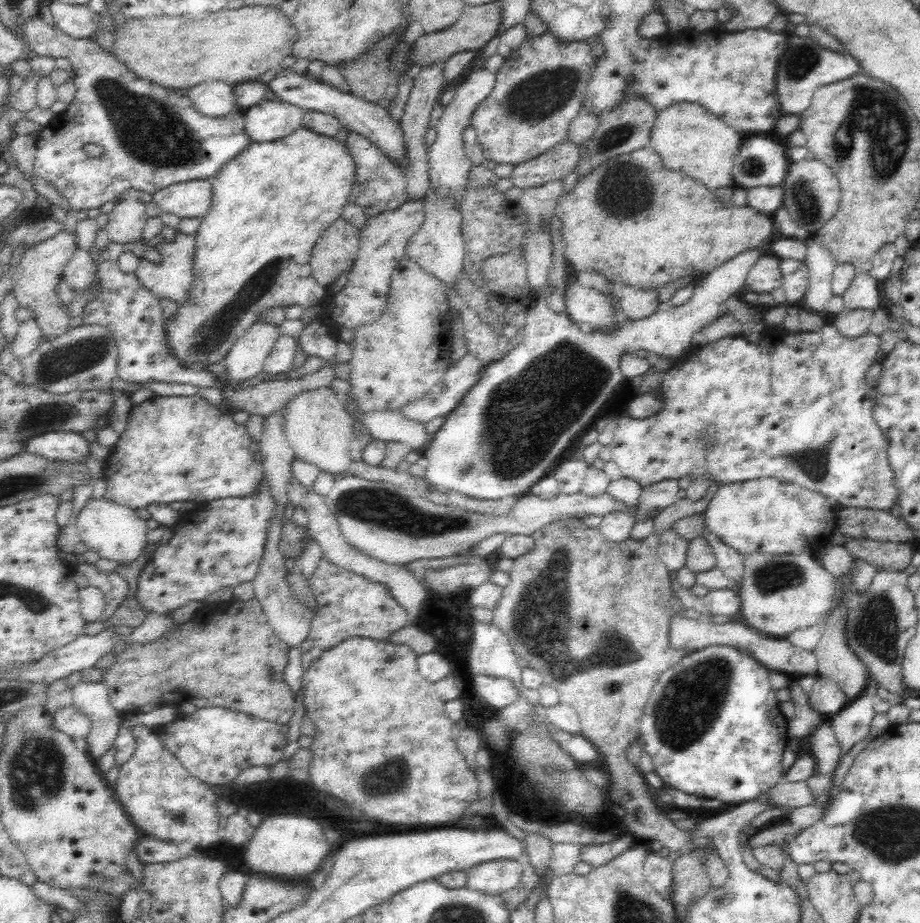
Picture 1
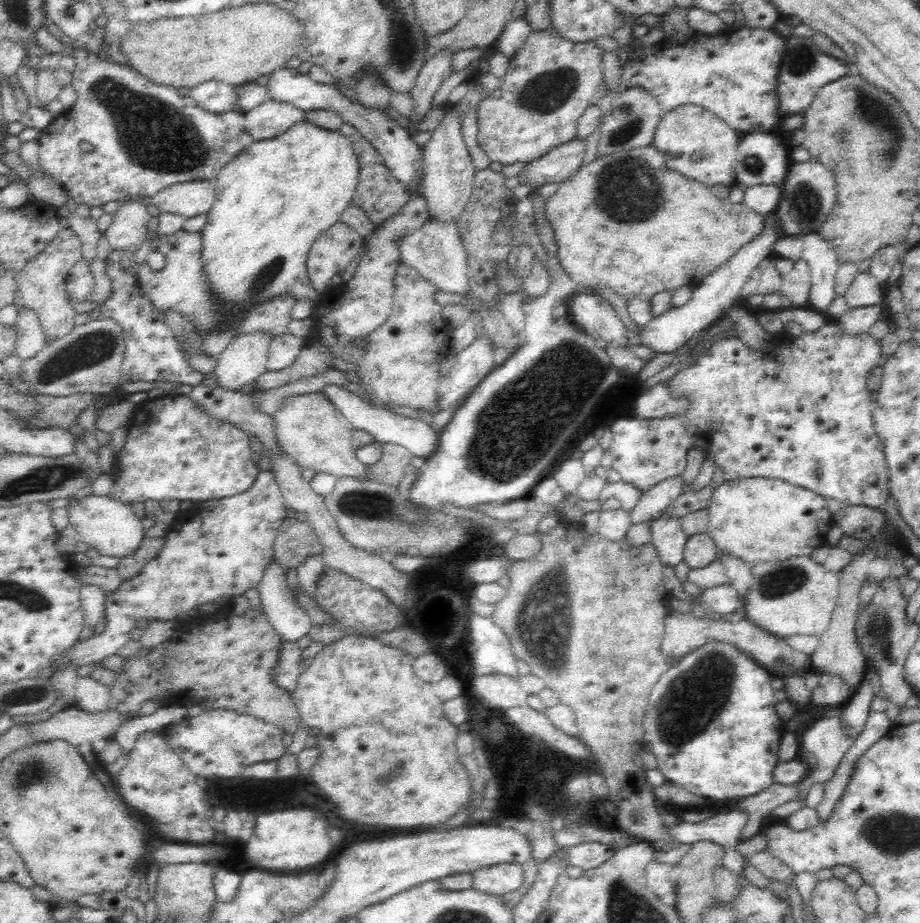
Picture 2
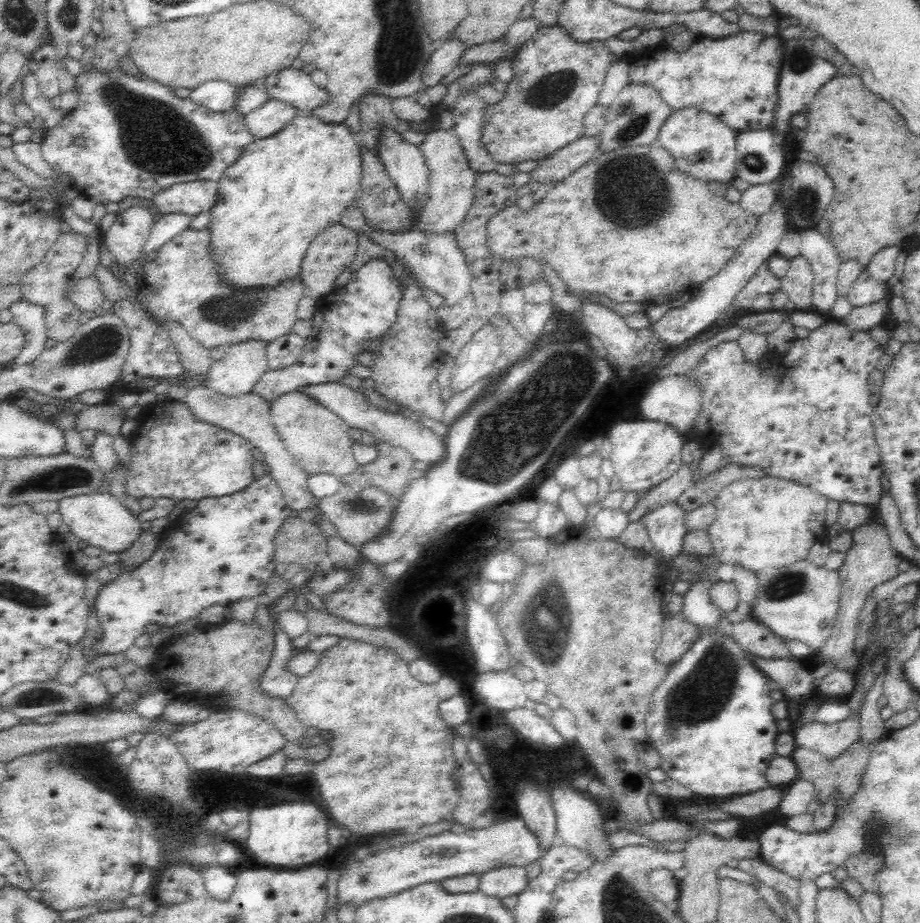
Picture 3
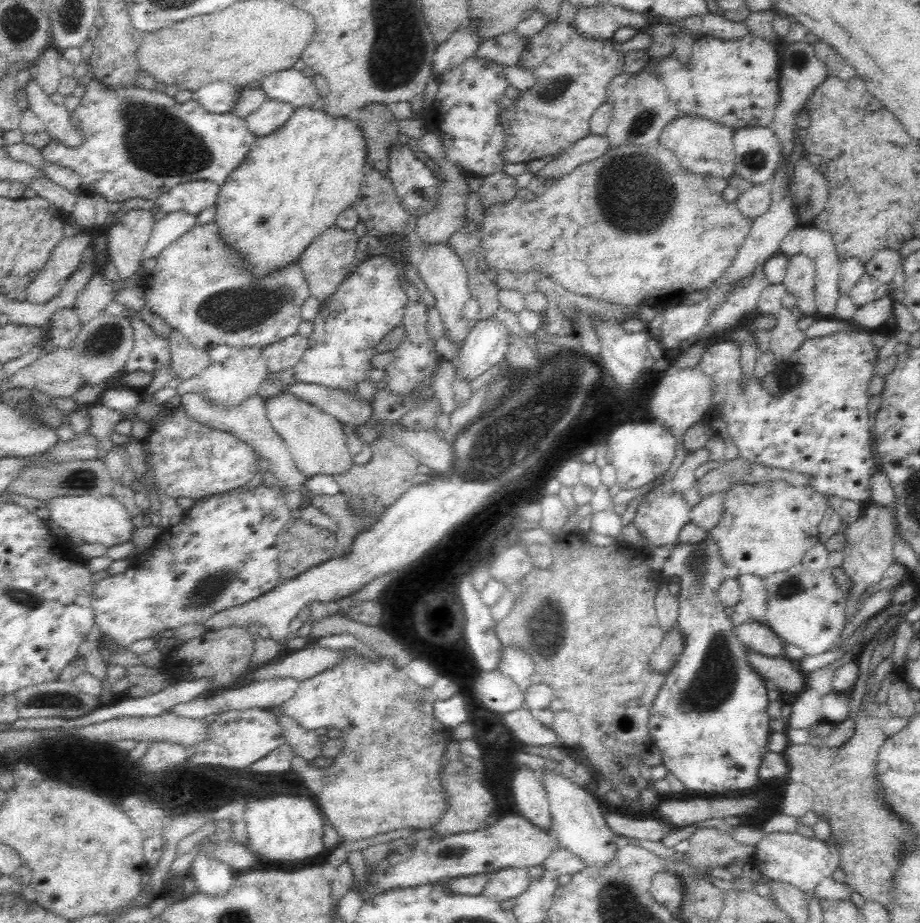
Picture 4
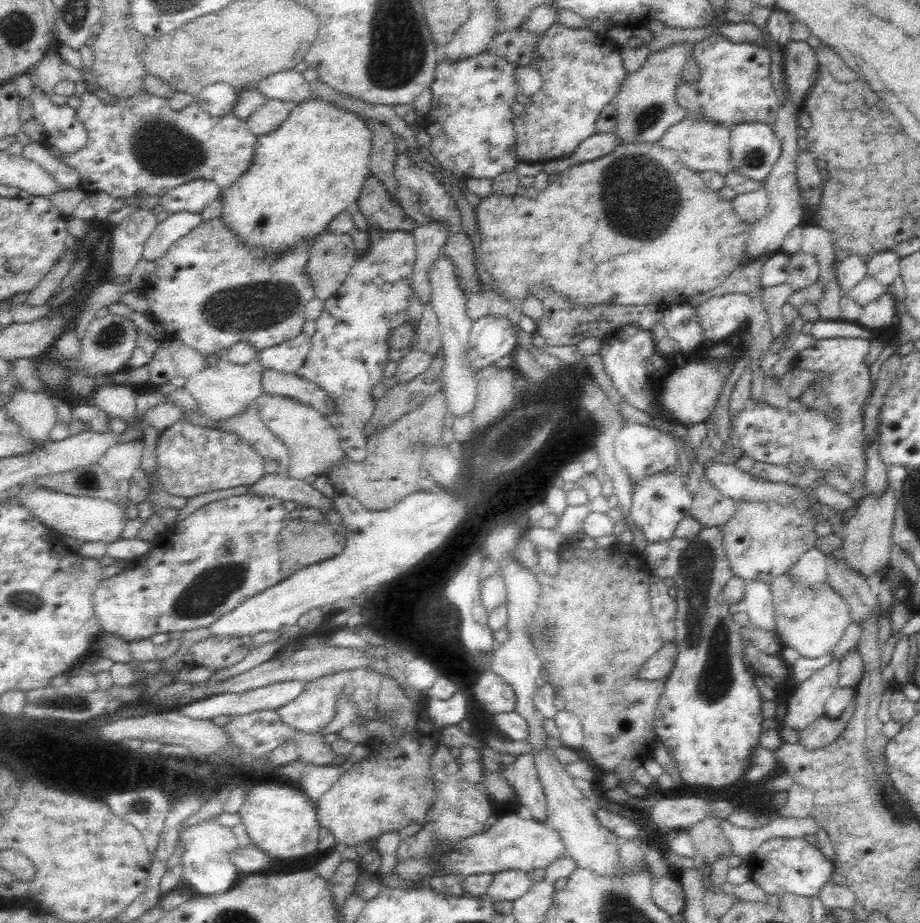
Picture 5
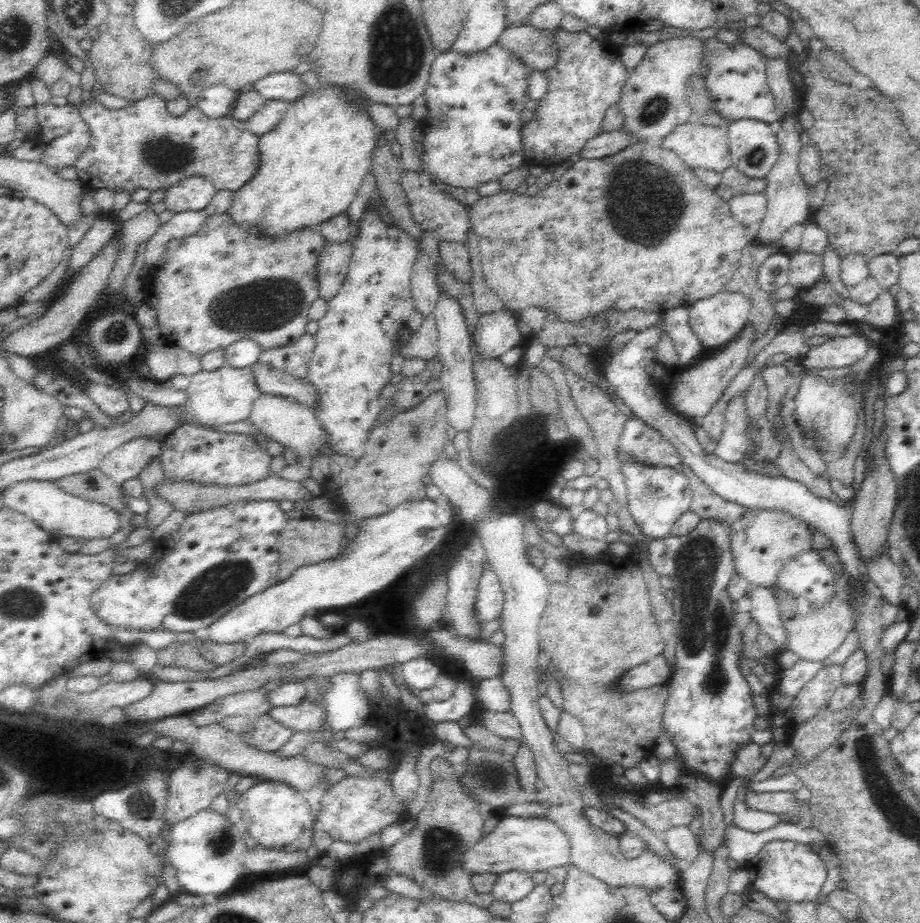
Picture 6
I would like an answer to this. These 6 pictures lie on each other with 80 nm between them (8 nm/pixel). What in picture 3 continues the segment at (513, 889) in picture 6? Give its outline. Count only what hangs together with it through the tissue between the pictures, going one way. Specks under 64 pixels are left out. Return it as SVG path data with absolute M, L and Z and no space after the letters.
M519 866L495 868L479 877L479 891L497 899L521 893L529 881L525 867Z

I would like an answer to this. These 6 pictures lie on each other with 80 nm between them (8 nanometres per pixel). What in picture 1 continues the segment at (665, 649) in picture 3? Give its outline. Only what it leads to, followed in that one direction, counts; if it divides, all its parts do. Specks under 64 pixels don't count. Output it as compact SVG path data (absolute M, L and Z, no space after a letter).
M682 614L672 616L669 623L668 645L672 649L678 649L686 654L712 645L725 644L736 647L738 650L748 652L755 658L756 662L764 665L769 671L777 670L790 676L817 675L816 659L813 651L807 651L790 644L785 638L772 637L762 634L754 628L750 629L746 622L730 621L726 624L716 624L705 616L698 619L690 619Z

